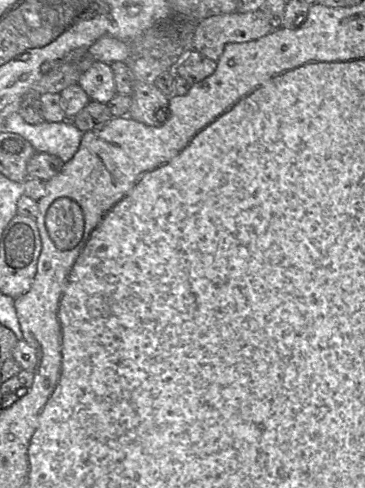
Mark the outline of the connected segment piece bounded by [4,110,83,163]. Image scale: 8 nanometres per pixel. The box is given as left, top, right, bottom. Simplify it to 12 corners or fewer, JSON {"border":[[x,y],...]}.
{"border":[[5,113],[4,131],[21,135],[36,152],[64,163],[79,149],[83,132],[71,121],[27,123]]}

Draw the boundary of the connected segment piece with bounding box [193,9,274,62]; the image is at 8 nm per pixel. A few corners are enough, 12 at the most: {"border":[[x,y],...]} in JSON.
{"border":[[259,9],[196,22],[193,48],[217,62],[226,44],[273,29]]}

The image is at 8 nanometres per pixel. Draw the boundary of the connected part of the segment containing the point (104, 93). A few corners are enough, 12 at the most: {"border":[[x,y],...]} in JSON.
{"border":[[94,61],[78,84],[90,101],[107,104],[117,94],[108,63]]}

